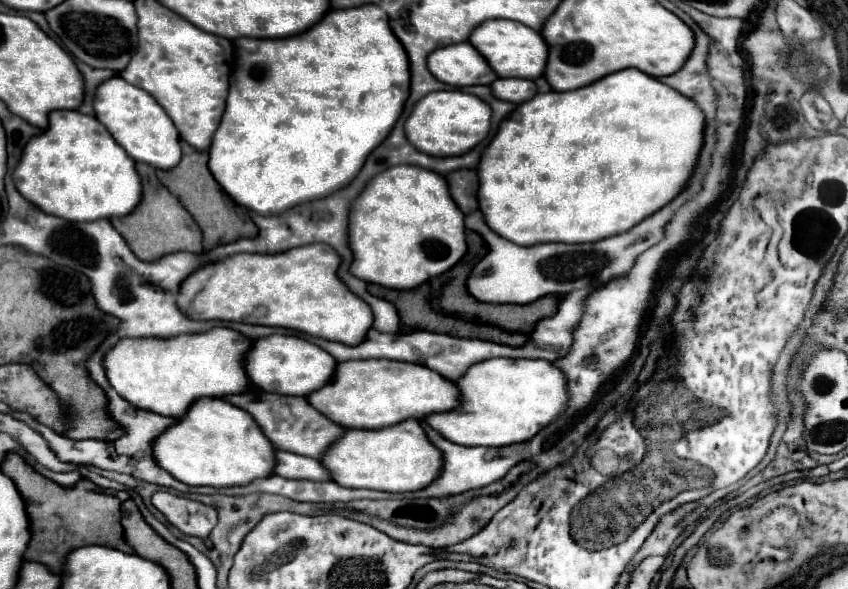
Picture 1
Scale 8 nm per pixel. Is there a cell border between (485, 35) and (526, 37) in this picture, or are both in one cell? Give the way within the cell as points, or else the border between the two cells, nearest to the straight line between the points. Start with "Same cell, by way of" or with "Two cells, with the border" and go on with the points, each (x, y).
Same cell, by way of (515, 38)

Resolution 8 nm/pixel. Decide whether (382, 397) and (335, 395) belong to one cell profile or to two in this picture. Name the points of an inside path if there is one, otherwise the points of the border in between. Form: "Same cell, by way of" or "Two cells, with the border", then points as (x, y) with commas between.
Same cell, by way of (378, 400)

